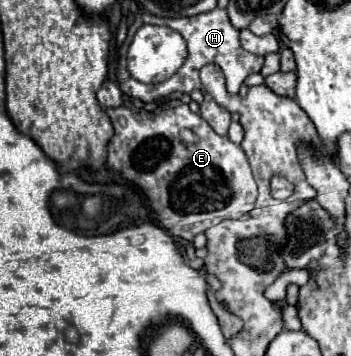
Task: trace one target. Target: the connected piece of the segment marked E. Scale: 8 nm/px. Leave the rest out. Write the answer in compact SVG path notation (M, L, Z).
M186 104L164 108L158 114L126 106L108 108L106 114L114 126L114 136L108 142L108 166L146 192L158 224L172 236L190 242L196 234L206 232L224 218L240 218L254 208L258 192L244 150L228 136L218 136L210 124L200 114L194 114Z

